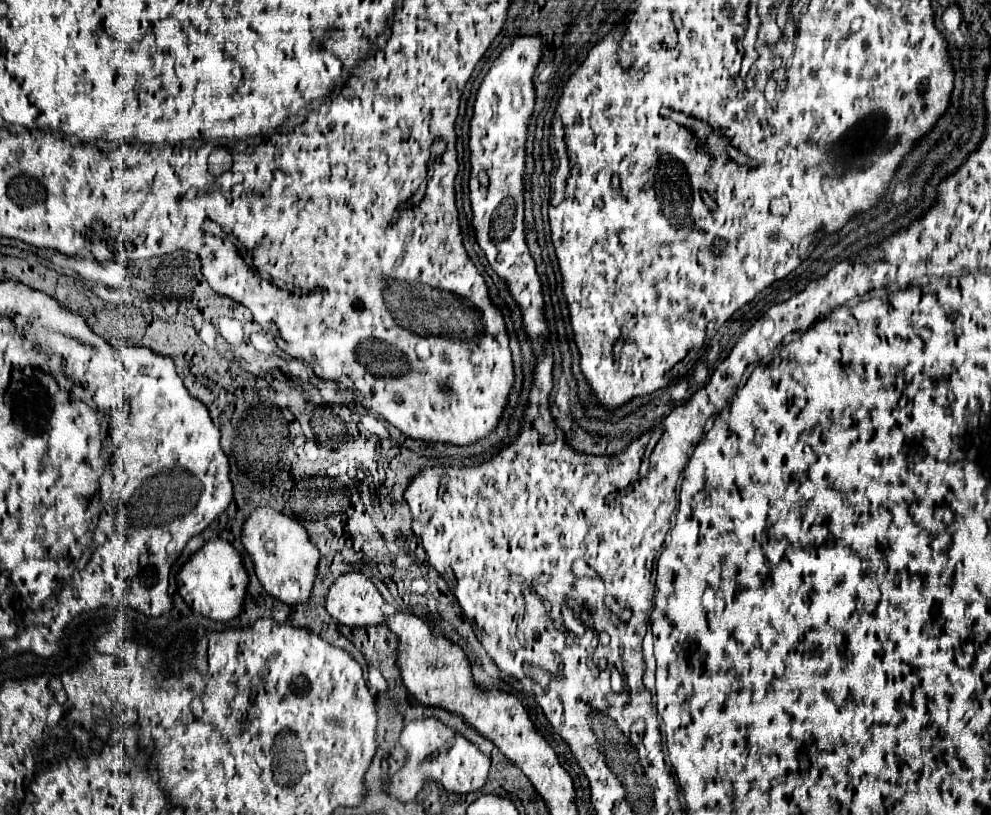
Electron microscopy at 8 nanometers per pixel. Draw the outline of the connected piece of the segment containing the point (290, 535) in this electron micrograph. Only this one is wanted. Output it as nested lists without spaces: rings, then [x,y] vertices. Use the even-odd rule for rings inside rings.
[[[258,508],[244,524],[242,542],[246,552],[252,556],[256,576],[268,594],[284,604],[306,604],[310,600],[318,578],[320,550],[312,544],[306,528],[298,520],[292,520],[272,508]]]

